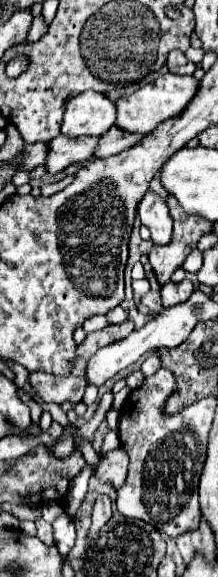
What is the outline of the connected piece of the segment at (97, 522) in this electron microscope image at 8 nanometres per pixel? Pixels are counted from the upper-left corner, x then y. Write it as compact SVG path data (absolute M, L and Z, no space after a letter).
M99 495L95 501L95 507L93 507L93 523L89 529L89 537L93 537L97 531L101 531L109 519L111 519L111 501L107 495Z

